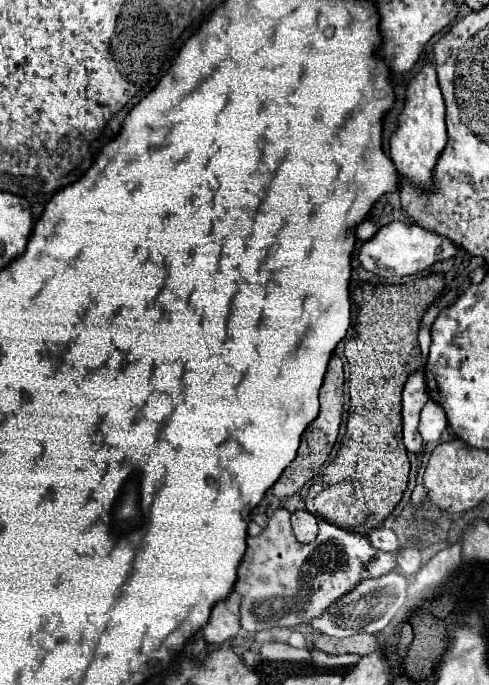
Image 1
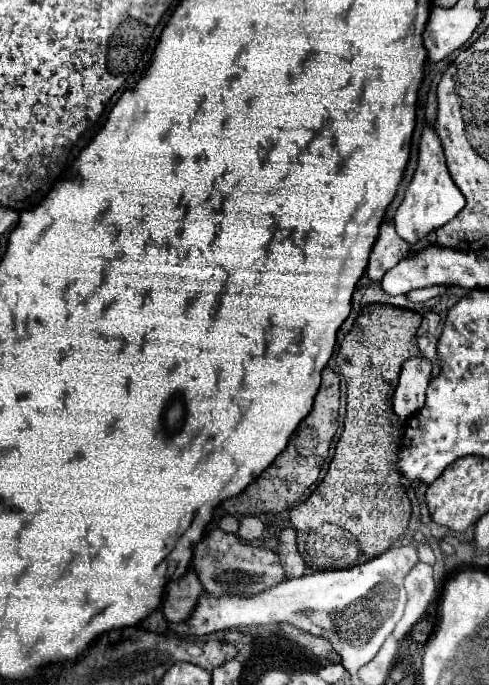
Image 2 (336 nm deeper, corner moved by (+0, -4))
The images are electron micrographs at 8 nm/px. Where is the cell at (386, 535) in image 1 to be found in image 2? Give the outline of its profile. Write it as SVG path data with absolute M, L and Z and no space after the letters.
M418 561L408 571L408 577L404 577L404 587L408 593L408 605L406 605L404 617L400 619L400 623L396 625L396 629L392 633L396 639L404 637L404 633L422 617L428 603L432 601L432 597L436 593L436 585L432 579L432 567Z

